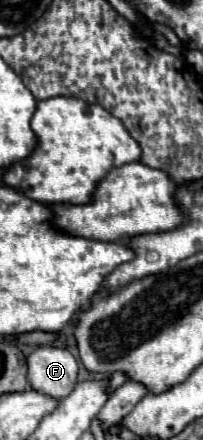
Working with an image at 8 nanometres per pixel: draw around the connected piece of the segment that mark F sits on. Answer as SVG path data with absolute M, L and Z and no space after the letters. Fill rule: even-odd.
M37 347L27 357L29 385L51 397L67 397L77 383L77 361L67 349Z

